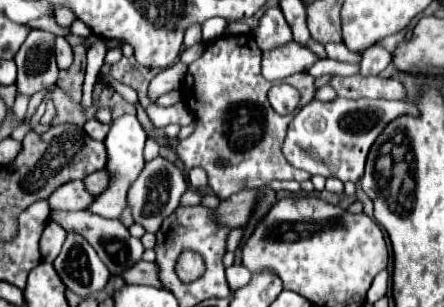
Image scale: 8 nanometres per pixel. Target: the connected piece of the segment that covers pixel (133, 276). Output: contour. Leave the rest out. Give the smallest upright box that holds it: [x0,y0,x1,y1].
[121,261,161,287]

